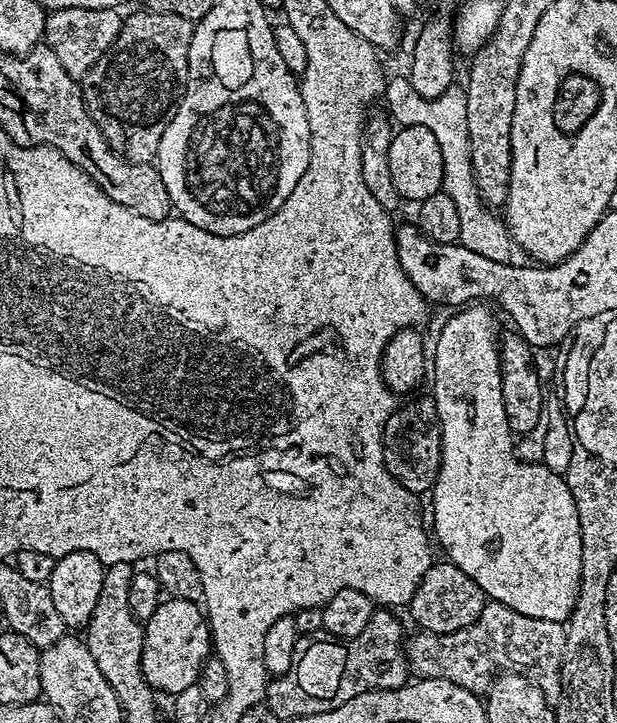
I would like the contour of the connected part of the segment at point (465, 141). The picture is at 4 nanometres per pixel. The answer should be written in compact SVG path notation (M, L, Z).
M400 74L389 77L385 83L384 102L391 119L401 127L406 125L425 126L434 134L442 152L443 186L441 191L449 194L457 207L458 218L461 220L461 229L457 243L460 243L474 254L481 254L491 261L509 263L514 245L508 232L507 224L491 209L481 202L477 183L474 182L473 166L469 156L469 134L466 125L466 98L461 87L448 88L438 98L422 98L414 86L410 85L407 75Z

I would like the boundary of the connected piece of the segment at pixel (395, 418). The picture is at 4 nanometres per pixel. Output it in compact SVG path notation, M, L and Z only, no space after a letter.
M424 394L417 400L405 399L390 414L384 427L384 465L386 470L403 488L414 494L431 493L440 469L440 419L436 409L436 401L431 395Z

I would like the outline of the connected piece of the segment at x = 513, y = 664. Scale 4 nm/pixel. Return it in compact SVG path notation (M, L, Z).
M488 602L481 616L470 626L454 633L434 633L423 630L407 641L408 671L422 680L454 682L477 694L487 693L496 670L513 672L533 681L545 699L555 702L560 698L560 667L564 661L566 634L564 624L542 618L526 618L510 606Z

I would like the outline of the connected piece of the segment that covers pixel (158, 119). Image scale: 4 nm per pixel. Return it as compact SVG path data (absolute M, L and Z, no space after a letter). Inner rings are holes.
M143 10L144 12L136 12L133 16L125 15L123 17L120 33L115 42L110 46L110 50L106 50L106 54L102 54L102 58L98 58L98 62L94 62L94 66L82 78L82 91L84 101L86 102L86 110L90 114L90 118L94 118L94 126L98 126L98 130L102 130L102 138L106 138L106 142L125 160L129 160L131 164L152 164L158 154L158 146L162 142L162 134L166 130L166 126L172 120L173 111L178 103L178 97L182 92L182 85L188 79L188 55L190 54L190 42L192 41L193 21L182 18L178 14L170 14L169 12L154 12L151 10Z

